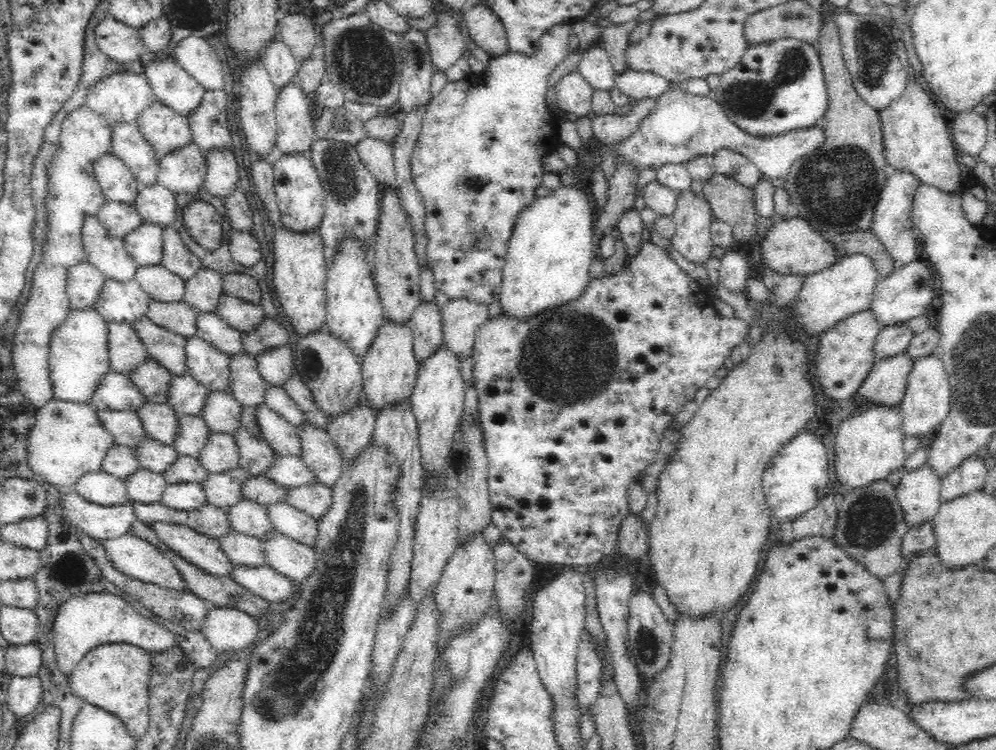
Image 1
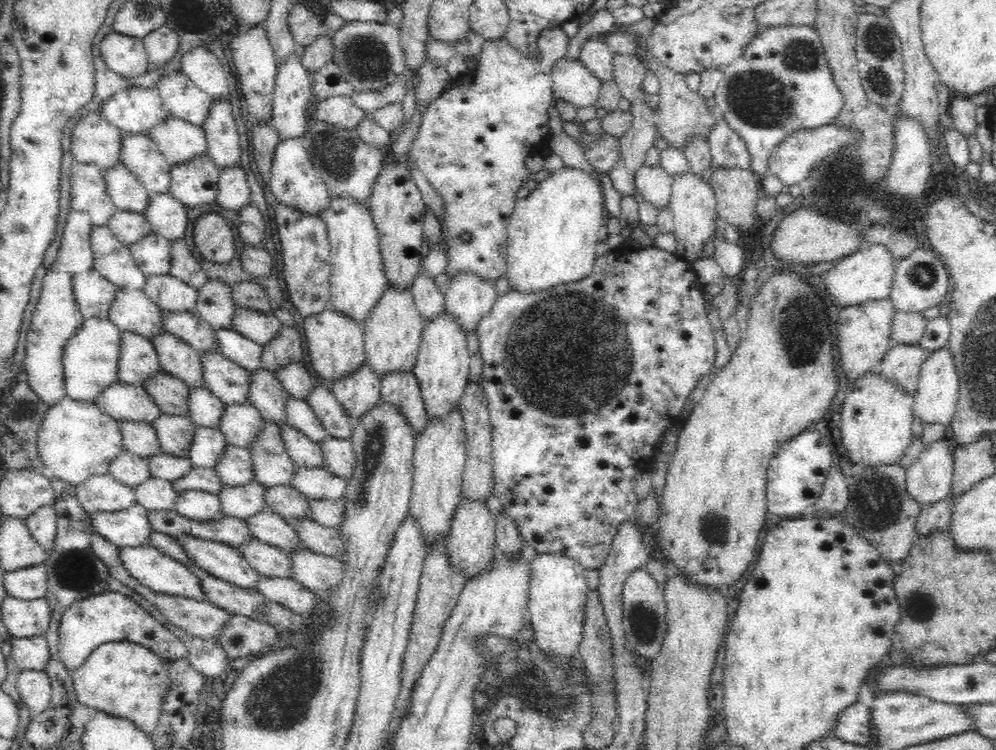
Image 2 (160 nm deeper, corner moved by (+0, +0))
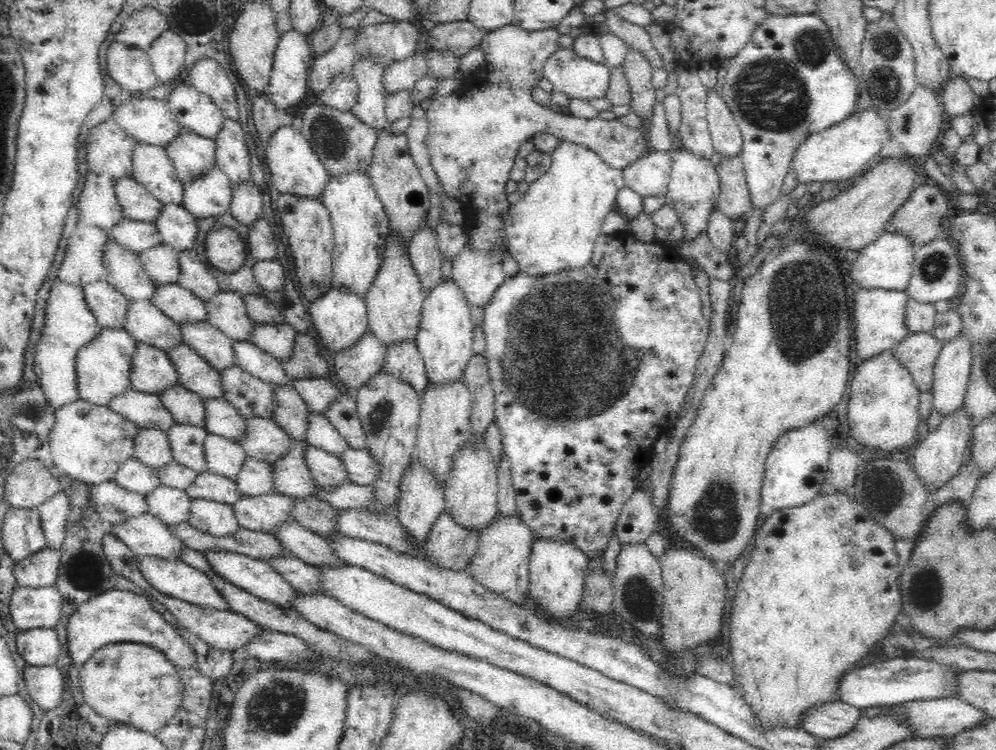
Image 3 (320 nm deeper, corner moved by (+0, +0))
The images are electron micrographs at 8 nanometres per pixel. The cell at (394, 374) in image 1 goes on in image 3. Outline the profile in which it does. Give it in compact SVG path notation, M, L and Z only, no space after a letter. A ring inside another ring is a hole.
M389 237L385 260L382 260L380 272L364 296L364 302L369 324L369 333L388 349L392 344L412 342L418 336L421 322L422 306L425 294L411 265L409 251L402 247L394 237Z

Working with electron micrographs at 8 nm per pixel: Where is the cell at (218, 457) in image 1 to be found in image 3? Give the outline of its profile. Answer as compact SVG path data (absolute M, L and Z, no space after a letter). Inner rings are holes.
M252 456L243 458L233 481L238 492L248 496L258 496L273 491L269 464Z

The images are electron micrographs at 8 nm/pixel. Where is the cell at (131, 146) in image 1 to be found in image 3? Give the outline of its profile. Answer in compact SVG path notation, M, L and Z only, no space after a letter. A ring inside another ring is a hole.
M136 141L129 176L162 203L181 204L182 184L163 146Z

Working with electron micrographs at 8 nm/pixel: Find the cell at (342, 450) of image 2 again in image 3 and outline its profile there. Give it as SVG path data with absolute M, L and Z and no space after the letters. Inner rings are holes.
M345 448L338 458L348 480L362 486L369 486L370 481L375 479L377 464L371 459L365 448Z

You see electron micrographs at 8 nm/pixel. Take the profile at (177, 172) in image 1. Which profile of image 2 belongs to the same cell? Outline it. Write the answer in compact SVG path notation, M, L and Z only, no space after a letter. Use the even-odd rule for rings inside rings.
M198 154L185 161L170 165L170 196L186 208L214 202L218 167L206 154Z

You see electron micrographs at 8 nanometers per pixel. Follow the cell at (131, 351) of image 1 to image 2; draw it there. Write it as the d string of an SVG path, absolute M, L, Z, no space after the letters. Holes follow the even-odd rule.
M132 331L119 332L117 378L126 384L142 384L146 377L160 369L157 354L148 337Z

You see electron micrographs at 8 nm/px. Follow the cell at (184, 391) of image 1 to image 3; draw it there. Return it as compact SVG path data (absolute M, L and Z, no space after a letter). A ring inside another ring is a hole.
M222 396L202 398L203 423L209 433L236 440L243 433L243 416Z

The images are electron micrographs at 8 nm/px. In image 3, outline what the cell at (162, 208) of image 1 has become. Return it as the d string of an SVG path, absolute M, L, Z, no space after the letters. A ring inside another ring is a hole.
M162 203L158 216L155 216L154 224L162 237L163 244L177 251L184 251L194 248L196 219L181 204Z

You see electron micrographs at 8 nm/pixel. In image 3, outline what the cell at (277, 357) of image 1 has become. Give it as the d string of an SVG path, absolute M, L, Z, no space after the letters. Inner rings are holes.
M313 376L314 378L294 378L291 386L298 391L307 409L323 414L327 404L338 394L338 388L331 380Z

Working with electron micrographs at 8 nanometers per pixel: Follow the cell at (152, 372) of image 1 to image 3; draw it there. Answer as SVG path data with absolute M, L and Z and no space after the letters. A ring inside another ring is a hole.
M179 382L157 392L162 404L171 412L176 423L204 427L202 397Z

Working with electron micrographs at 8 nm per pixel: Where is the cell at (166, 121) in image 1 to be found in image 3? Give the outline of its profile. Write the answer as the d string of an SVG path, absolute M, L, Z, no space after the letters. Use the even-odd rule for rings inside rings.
M180 127L176 136L163 147L182 182L198 178L204 170L216 164L214 140L199 136L183 127Z

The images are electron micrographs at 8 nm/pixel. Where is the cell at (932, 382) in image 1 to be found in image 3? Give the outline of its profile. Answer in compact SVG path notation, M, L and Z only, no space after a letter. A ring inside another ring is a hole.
M961 334L944 342L933 364L932 410L950 416L963 406L969 384L970 355L967 340Z

